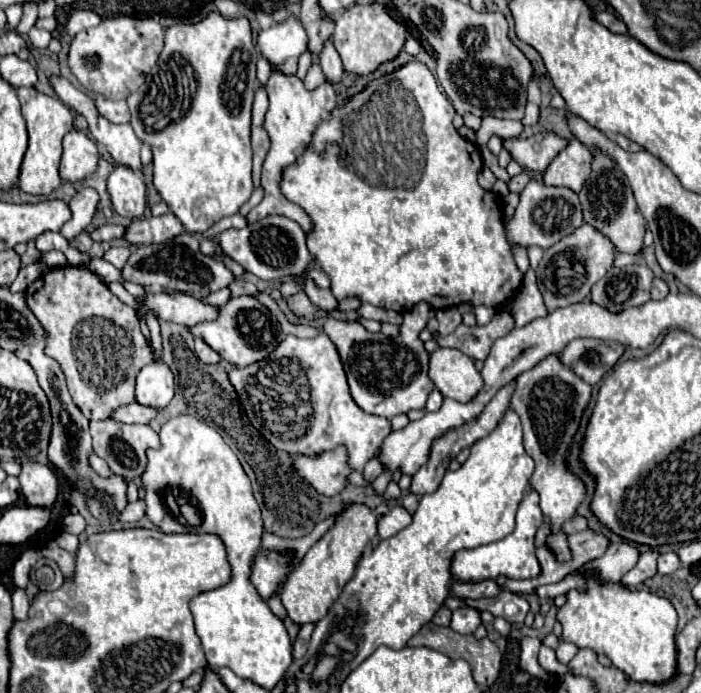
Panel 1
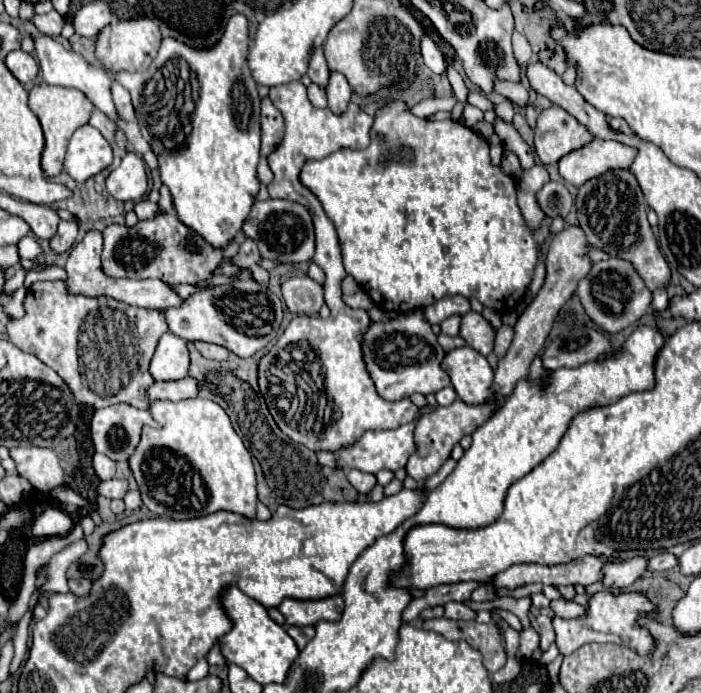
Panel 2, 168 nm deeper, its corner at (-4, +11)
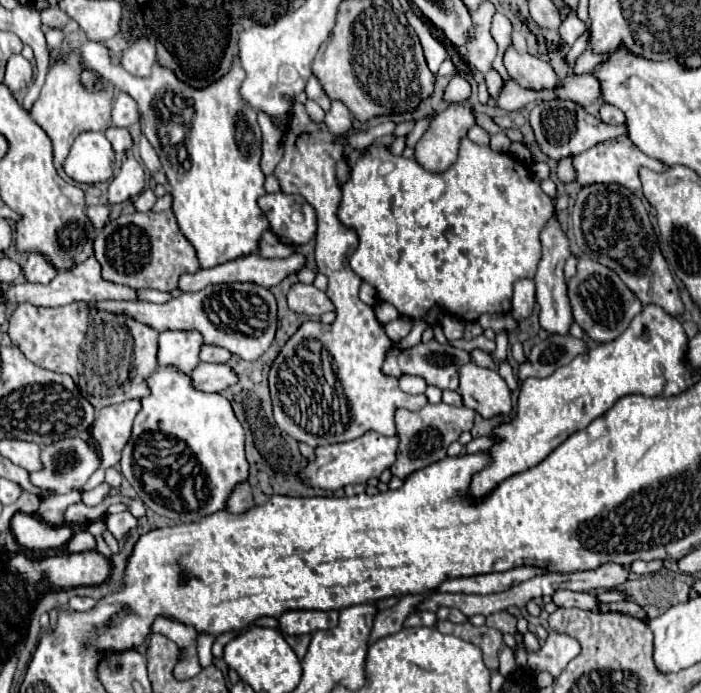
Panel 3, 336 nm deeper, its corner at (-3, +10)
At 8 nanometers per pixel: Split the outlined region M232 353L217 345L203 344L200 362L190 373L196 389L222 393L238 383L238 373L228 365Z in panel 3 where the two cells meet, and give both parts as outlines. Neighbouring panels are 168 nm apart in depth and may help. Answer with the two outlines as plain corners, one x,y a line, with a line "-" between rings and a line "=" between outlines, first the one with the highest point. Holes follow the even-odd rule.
203,344
200,351
200,362
213,364
228,364
232,353
217,345
=
199,362
190,375
196,389
206,393
222,393
238,383
238,373
228,364

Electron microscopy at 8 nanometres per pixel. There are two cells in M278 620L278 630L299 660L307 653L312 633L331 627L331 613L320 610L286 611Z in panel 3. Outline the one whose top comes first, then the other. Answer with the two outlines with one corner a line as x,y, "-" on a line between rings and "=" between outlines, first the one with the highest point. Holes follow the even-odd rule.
320,610
286,611
278,620
278,630
284,636
312,634
331,627
331,613
=
312,634
306,635
295,635
295,636
284,636
285,641
287,641
289,647
293,649
293,652
299,660
302,660
307,649
310,645

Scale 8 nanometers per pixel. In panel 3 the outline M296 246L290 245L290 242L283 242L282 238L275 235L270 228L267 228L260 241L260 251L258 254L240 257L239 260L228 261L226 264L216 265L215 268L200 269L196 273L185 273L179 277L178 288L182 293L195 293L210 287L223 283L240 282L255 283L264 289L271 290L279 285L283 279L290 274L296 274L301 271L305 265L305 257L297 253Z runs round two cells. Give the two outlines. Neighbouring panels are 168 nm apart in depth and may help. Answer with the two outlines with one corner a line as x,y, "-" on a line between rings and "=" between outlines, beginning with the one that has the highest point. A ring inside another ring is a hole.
267,228
263,233
262,241
260,241
258,255
267,259
286,258
295,251
296,246
290,245
290,242
283,242
282,238
279,238
270,228
=
293,253
286,258
267,259
262,255
251,254
251,256
240,257
239,260
228,261
226,264
216,265
215,268
200,269
196,273
185,273
179,277
178,288
182,293
195,293
210,287
223,283
240,282
255,283
264,289
271,290
279,285
283,279
290,274
296,274
301,271
305,265
305,257
301,253

